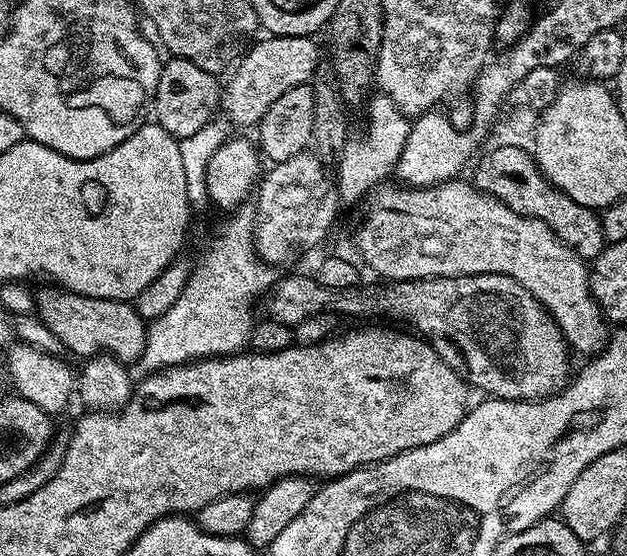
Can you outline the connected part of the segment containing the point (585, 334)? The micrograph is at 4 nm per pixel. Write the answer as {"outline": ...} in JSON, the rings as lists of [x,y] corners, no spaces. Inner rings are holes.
{"outline":[[[463,178],[428,188],[394,188],[384,183],[370,193],[367,217],[355,232],[362,263],[387,282],[428,280],[431,276],[505,274],[521,282],[547,307],[568,345],[583,358],[598,356],[607,346],[609,328],[591,293],[588,265],[545,222],[509,210]]]}

